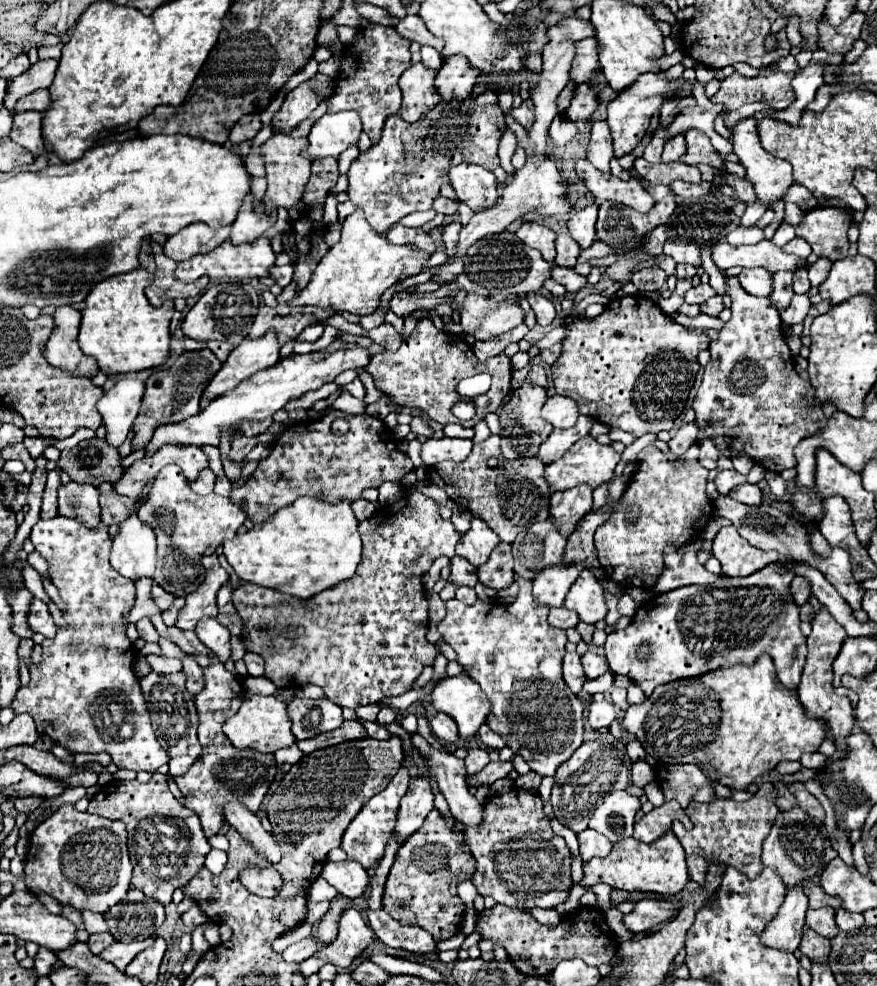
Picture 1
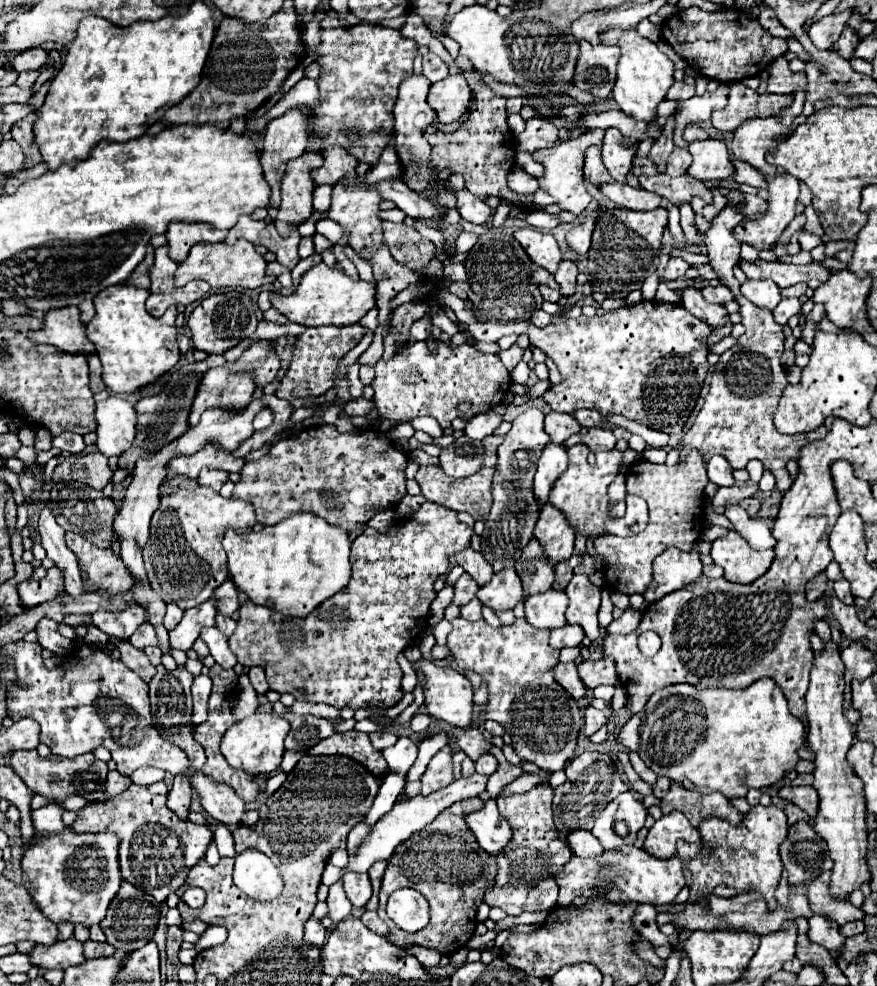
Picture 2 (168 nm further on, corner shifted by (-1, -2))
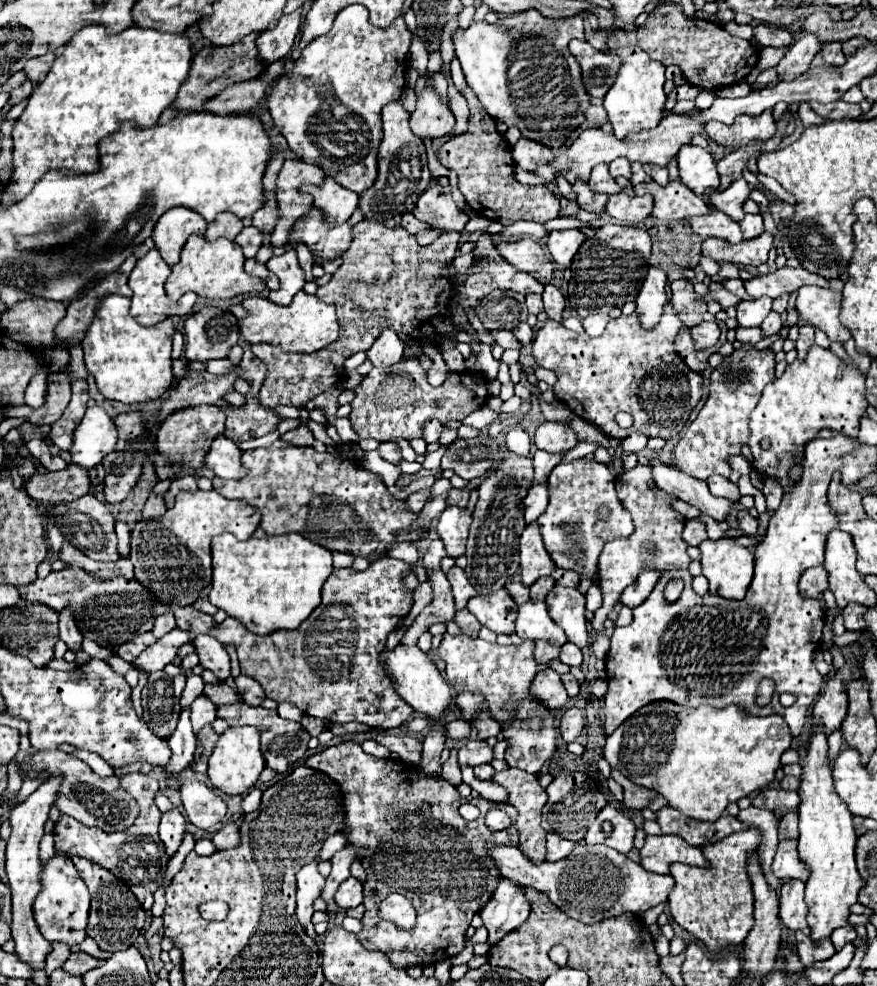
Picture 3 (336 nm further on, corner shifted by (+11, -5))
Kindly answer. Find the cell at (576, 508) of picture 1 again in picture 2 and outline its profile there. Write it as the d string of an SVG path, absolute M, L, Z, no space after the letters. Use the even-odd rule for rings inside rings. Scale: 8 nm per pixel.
M544 504L540 510L540 518L534 528L534 538L542 544L546 560L556 566L572 556L574 550L574 530L568 520L554 510L552 504Z

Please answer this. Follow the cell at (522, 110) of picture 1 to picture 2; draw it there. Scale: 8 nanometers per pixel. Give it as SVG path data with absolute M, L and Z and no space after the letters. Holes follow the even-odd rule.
M530 118L526 122L526 130L522 134L518 134L518 146L522 152L536 152L540 148L550 148L558 142L558 128L544 118Z

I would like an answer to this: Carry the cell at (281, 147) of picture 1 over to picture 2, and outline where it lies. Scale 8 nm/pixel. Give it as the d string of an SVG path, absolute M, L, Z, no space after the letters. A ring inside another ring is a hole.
M304 152L300 158L290 160L282 178L282 204L278 210L276 230L282 236L290 234L292 226L306 222L312 216L314 182L310 172L324 164L322 154Z

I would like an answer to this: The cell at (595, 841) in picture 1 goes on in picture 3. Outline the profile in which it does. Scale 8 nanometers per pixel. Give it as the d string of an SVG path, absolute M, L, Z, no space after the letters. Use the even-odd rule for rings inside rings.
M550 833L548 845L546 845L546 849L548 849L546 861L560 861L560 859L568 857L576 845L578 845L578 841L568 841L568 839L558 837L556 833Z

